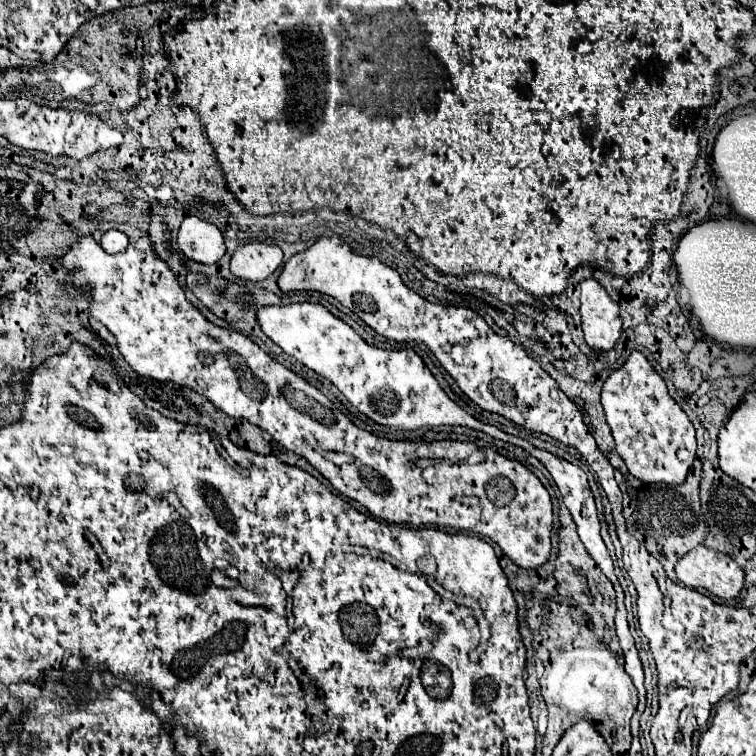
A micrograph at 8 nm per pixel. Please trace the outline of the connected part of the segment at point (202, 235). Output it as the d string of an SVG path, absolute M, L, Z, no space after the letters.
M194 215L186 217L180 225L178 249L188 259L206 265L216 263L226 253L226 245L220 229Z

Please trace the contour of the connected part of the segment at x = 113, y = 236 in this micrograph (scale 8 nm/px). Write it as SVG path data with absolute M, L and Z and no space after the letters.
M110 229L102 235L102 249L106 253L120 253L128 247L128 237L126 233L118 231L118 229Z

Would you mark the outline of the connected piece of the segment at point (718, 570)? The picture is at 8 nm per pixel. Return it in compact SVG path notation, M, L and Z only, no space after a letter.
M698 545L676 563L678 581L686 587L734 599L744 585L742 567L728 555Z

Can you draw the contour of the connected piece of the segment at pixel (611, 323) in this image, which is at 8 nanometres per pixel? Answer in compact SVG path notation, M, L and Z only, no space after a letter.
M596 279L582 281L580 301L582 301L580 305L582 331L586 343L598 351L612 349L622 333L618 303L610 299L610 295Z

